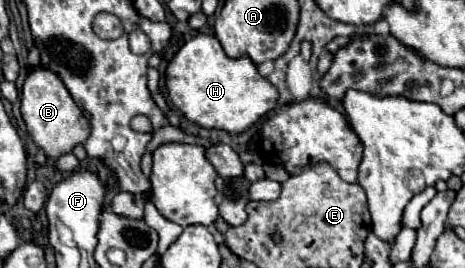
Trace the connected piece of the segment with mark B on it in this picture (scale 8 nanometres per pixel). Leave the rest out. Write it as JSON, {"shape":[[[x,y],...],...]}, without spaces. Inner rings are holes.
{"shape":[[[36,66],[32,72],[28,72],[28,78],[22,86],[20,110],[28,134],[32,136],[36,146],[46,152],[50,162],[56,162],[62,154],[72,152],[74,146],[84,144],[90,136],[90,122],[84,118],[82,110],[74,104],[66,86],[60,82],[60,78],[56,78],[56,74],[44,70],[42,66]]]}

